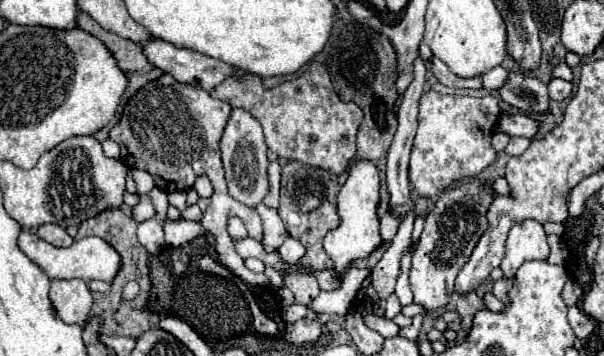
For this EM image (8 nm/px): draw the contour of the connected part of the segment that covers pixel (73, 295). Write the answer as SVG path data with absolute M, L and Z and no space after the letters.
M71 279L71 281L51 281L49 299L57 311L57 315L65 323L85 325L87 317L91 313L91 291L83 279Z

